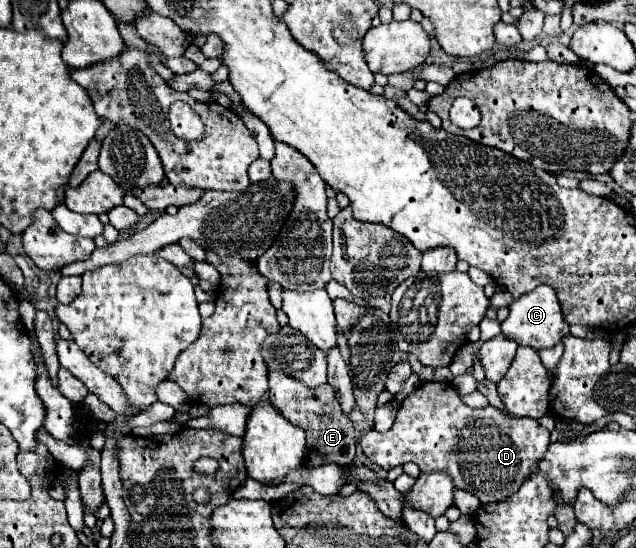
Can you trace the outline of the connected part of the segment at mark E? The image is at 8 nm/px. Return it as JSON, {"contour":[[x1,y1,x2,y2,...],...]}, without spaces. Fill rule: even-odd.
{"contour":[[277,371,269,373,269,403,295,427,301,427,307,435,303,467,315,469,325,463,343,463,351,465,355,459,355,431,349,415,343,415,335,391,331,385,319,385,315,389,303,387,297,379,279,375]]}

